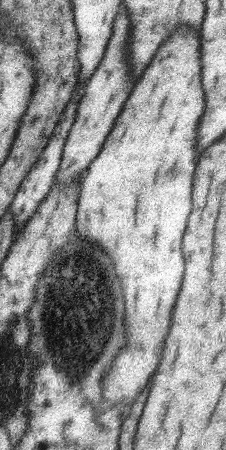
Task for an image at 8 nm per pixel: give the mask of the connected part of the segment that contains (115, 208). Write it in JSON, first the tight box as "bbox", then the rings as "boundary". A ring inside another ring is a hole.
{"bbox":[75,26,205,411],"boundary":[[[181,26],[166,39],[165,43],[160,45],[160,49],[156,51],[155,57],[149,62],[148,69],[143,71],[141,77],[133,86],[132,93],[129,94],[127,101],[124,103],[124,109],[121,110],[120,117],[116,119],[116,126],[113,127],[112,133],[108,135],[107,141],[97,157],[88,165],[87,169],[82,171],[80,179],[80,197],[78,198],[78,213],[76,214],[75,236],[91,240],[94,244],[101,243],[101,247],[105,247],[105,251],[109,251],[109,255],[115,263],[118,278],[122,283],[122,291],[124,293],[125,309],[125,348],[122,353],[113,360],[112,370],[109,371],[108,377],[104,379],[105,392],[103,392],[103,402],[106,407],[102,407],[102,411],[107,408],[119,405],[130,407],[137,400],[138,396],[144,390],[151,376],[156,373],[157,366],[160,366],[160,359],[163,355],[165,347],[165,339],[169,335],[169,328],[172,325],[171,312],[175,309],[176,301],[179,298],[179,289],[181,289],[181,281],[183,281],[183,271],[185,271],[185,259],[183,259],[182,239],[191,217],[191,181],[195,179],[193,171],[196,171],[195,159],[197,159],[197,129],[199,129],[199,121],[201,115],[205,111],[205,97],[203,97],[203,89],[201,89],[201,59],[202,59],[202,41],[200,39],[200,31],[190,30],[187,26]],[[171,169],[176,169],[177,174],[171,174]]]}

